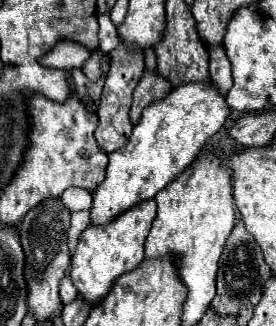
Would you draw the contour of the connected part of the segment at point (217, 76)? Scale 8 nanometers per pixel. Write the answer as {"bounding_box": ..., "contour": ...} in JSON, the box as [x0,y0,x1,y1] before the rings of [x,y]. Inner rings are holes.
{"bounding_box":[208,46,232,94],"contour":[[[208,46],[210,52],[210,78],[218,86],[222,94],[226,94],[232,88],[232,72],[230,62],[224,52],[224,46]]]}

